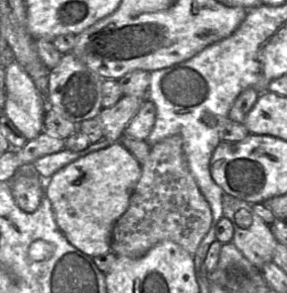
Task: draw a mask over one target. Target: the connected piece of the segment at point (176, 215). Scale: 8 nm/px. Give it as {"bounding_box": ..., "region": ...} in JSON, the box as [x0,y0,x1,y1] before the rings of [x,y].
{"bounding_box":[111,135,211,258],"region":[[[178,135],[169,136],[151,146],[149,156],[141,164],[141,176],[130,197],[129,206],[112,229],[111,251],[117,256],[140,258],[159,242],[170,240],[194,256],[211,223],[210,205],[189,171],[182,140]]]}

